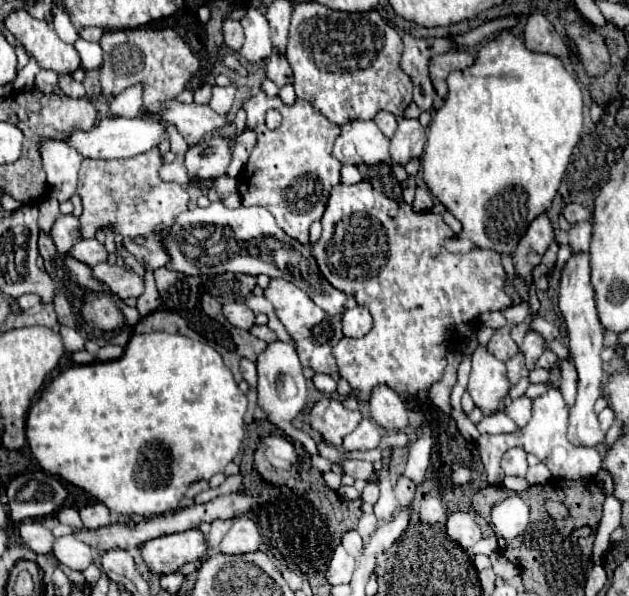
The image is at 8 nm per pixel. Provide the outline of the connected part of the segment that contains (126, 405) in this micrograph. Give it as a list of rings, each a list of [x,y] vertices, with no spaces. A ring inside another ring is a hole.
[[[147,333],[133,335],[119,359],[71,365],[57,373],[31,406],[27,417],[27,441],[33,457],[49,475],[85,489],[107,505],[109,511],[153,517],[175,511],[185,489],[193,481],[209,481],[235,459],[245,439],[245,411],[247,397],[241,393],[231,371],[213,347],[183,335]],[[151,443],[169,449],[167,477],[145,477],[141,463],[145,459],[157,459],[147,447]]]

